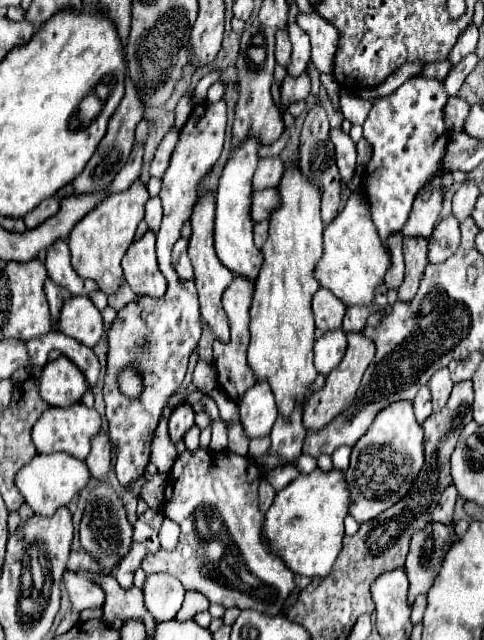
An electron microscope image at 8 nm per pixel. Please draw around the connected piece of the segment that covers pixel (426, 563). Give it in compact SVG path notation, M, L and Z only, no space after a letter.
M429 523L411 537L411 549L405 563L409 577L409 603L413 603L417 595L431 589L445 555L453 545L453 535L453 525L447 527L443 523Z

